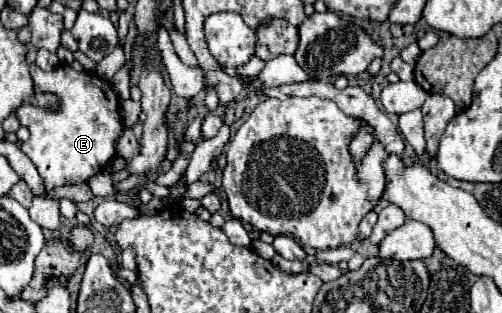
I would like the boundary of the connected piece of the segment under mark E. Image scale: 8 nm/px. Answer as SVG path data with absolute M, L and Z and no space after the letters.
M30 65L30 75L40 91L52 91L60 99L58 111L22 105L16 111L20 125L30 129L30 139L22 143L22 151L32 159L46 189L60 185L84 183L92 175L104 171L116 155L116 139L122 135L120 101L106 79L94 73L78 73L70 65L56 67L46 73L38 65Z

